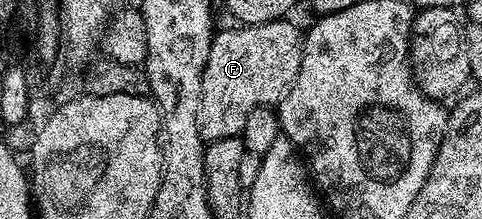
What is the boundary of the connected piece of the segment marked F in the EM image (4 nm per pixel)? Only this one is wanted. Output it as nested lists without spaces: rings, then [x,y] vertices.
[[[284,18],[258,26],[240,24],[236,28],[218,30],[212,37],[208,58],[202,74],[202,92],[208,92],[212,102],[226,108],[226,122],[242,118],[256,107],[275,105],[286,87],[298,73],[301,53],[286,54],[290,46],[300,46],[300,32]]]

